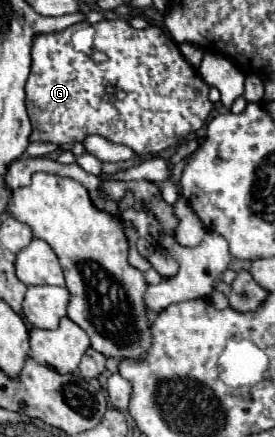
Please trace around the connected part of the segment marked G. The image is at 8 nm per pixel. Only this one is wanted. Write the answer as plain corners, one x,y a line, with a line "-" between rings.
125,19
101,21
93,27
93,47
107,55
105,63
95,63
89,55
73,49
73,27
35,37
31,49
31,73
25,85
25,105
33,125
31,141
49,141
61,145
63,149
69,149
71,145
83,141
89,133
101,135
113,143
127,145
137,155
145,157
179,145
179,139
199,131
205,125
213,109
213,103
207,99
209,87
207,83
203,83
203,79
199,79
199,73
183,59
177,43
161,27
153,25
139,31
133,29

